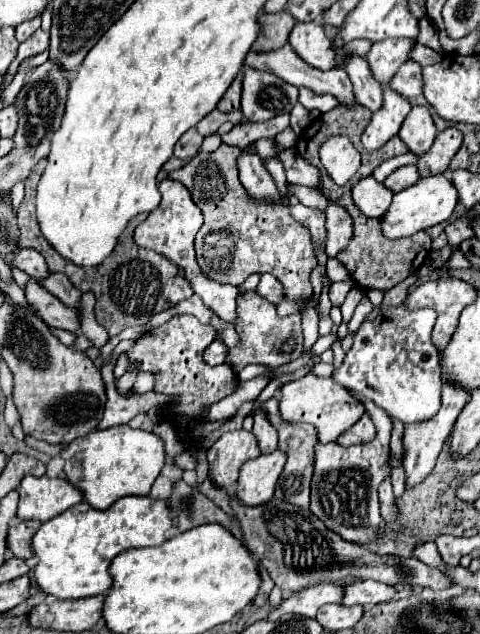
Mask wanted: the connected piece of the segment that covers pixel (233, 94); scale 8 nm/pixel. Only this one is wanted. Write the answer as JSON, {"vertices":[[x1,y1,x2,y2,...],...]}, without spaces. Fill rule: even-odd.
{"vertices":[[239,72,235,76,235,80,231,82,231,86,227,88,227,92,223,94,223,98,219,100,219,110,221,112,233,112,239,110,239,102,241,102,241,80,243,80,243,72]]}

